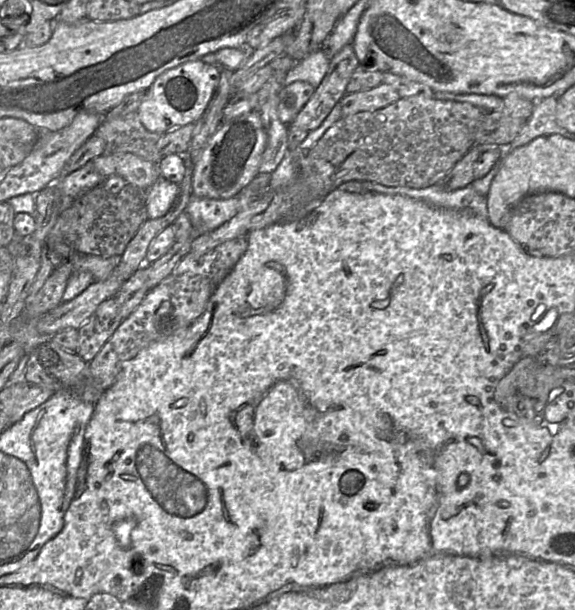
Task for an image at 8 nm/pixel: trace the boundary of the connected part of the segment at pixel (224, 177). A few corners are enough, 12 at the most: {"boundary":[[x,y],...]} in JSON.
{"boundary":[[258,111],[223,121],[192,163],[192,195],[227,199],[259,174]]}

